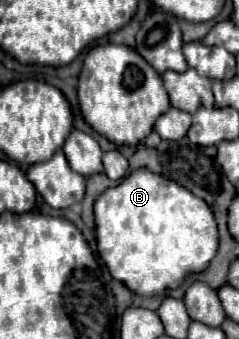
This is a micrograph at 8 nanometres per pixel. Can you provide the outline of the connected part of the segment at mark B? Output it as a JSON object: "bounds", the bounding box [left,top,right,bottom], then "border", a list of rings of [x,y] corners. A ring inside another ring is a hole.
{"bounds":[95,170,217,296],"border":[[[135,170],[95,202],[95,234],[111,276],[139,296],[177,288],[191,272],[203,272],[217,252],[217,224],[205,200],[151,170]]]}

